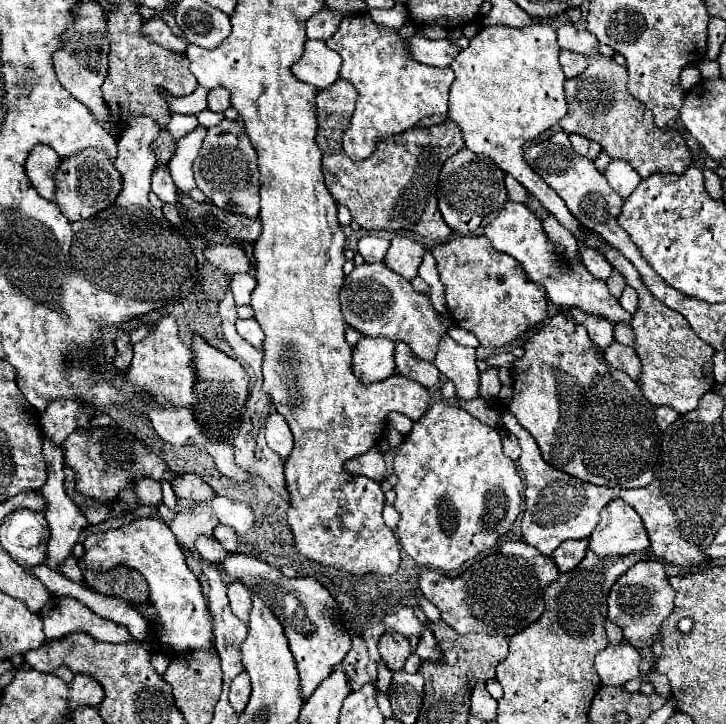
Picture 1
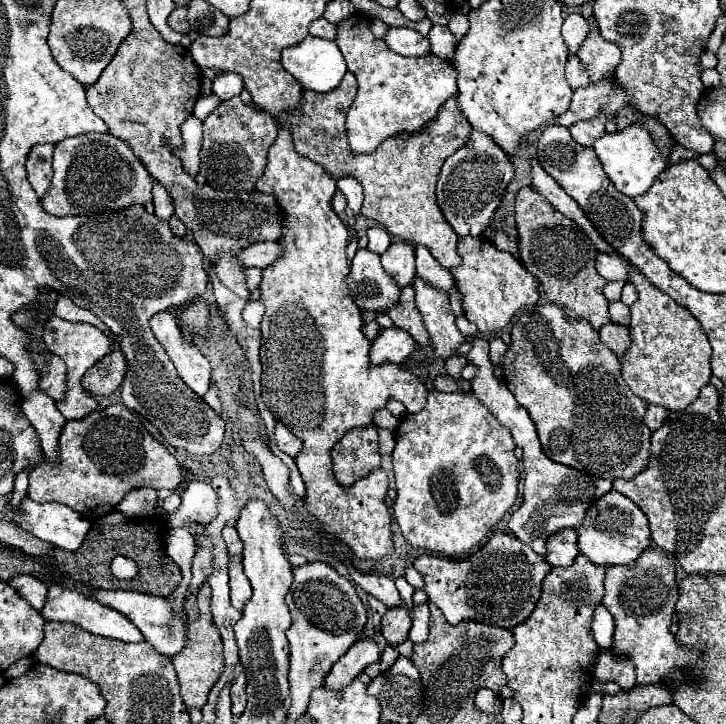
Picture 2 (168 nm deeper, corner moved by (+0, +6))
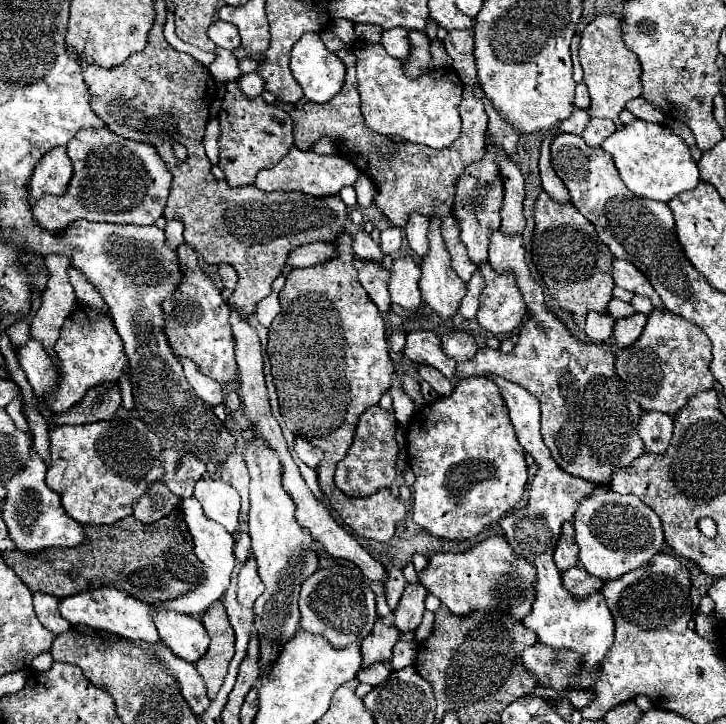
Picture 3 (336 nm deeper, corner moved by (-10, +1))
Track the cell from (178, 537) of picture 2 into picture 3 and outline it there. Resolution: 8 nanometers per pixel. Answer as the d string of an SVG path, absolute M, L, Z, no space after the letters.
M162 609L154 613L154 623L158 629L160 641L180 659L194 663L206 653L210 637L200 619L188 613Z

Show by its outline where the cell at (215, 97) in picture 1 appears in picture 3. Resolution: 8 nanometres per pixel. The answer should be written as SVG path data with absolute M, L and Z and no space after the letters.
M246 73L246 75L242 75L242 77L236 81L236 85L238 85L238 89L240 89L248 99L258 97L258 95L264 91L264 83L262 83L262 79L260 79L256 73Z

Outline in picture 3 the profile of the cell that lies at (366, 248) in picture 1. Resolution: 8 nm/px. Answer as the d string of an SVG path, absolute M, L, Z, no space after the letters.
M388 227L380 233L380 249L384 255L392 255L400 249L402 243L402 229L398 227Z

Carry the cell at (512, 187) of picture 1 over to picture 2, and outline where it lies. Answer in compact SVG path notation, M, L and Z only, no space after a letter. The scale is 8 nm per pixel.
M532 186L520 188L516 194L516 228L520 240L520 258L526 270L538 278L548 300L552 304L562 304L572 310L578 318L590 322L596 330L610 322L608 300L604 298L606 280L594 268L596 246L584 234L584 230L560 214L542 194Z

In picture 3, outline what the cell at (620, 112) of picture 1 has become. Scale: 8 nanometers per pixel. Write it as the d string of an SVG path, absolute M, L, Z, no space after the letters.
M576 109L570 119L560 123L560 133L574 133L580 135L584 127L590 123L590 109Z

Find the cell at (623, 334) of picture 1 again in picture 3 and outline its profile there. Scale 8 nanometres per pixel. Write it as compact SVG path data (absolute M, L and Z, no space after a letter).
M612 299L610 305L608 305L608 313L614 317L614 319L622 319L622 317L632 317L636 311L630 303L624 303L620 299Z

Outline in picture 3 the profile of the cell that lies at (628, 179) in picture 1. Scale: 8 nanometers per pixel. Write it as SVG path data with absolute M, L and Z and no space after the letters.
M636 119L634 123L624 125L624 129L612 133L602 143L602 149L614 157L616 169L620 171L624 185L638 197L670 201L678 193L694 189L700 181L700 173L688 151L688 145L660 123Z

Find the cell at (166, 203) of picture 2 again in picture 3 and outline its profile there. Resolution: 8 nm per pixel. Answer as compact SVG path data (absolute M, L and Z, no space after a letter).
M168 221L166 223L166 241L168 241L168 245L170 247L178 247L180 243L184 243L184 237L182 237L182 231L184 231L184 225L182 225L182 221Z

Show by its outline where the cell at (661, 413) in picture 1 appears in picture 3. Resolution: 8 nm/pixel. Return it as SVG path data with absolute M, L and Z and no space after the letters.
M660 411L642 413L638 433L644 439L648 453L664 453L672 437L672 417Z

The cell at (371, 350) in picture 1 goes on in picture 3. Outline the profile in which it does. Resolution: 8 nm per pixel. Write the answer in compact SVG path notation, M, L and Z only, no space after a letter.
M412 331L406 335L406 345L402 349L402 355L414 363L424 363L436 367L442 375L446 375L452 381L458 381L456 377L456 361L446 357L440 345L440 339L430 331Z

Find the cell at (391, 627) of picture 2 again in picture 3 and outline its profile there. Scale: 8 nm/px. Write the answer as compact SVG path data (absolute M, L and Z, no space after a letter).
M406 585L402 599L394 611L394 627L400 633L416 631L424 615L424 599L428 591L422 585Z

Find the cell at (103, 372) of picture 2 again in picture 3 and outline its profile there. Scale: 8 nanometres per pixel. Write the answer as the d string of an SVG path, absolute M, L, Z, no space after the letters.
M114 381L94 385L84 395L82 403L78 403L70 413L62 413L54 417L56 425L84 425L102 419L112 419L116 409L120 407L120 387Z

